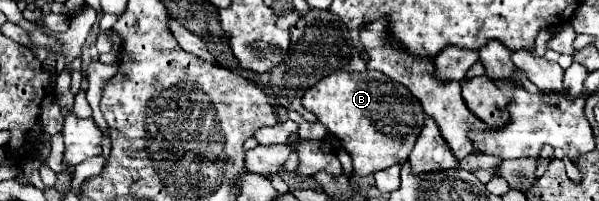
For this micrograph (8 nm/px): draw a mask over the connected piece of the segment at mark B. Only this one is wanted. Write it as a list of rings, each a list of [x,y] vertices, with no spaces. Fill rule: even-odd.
[[[340,71],[328,75],[304,93],[302,105],[340,139],[354,161],[354,173],[360,177],[404,163],[424,125],[420,101],[404,85],[388,79],[380,71],[364,71],[360,75]]]

